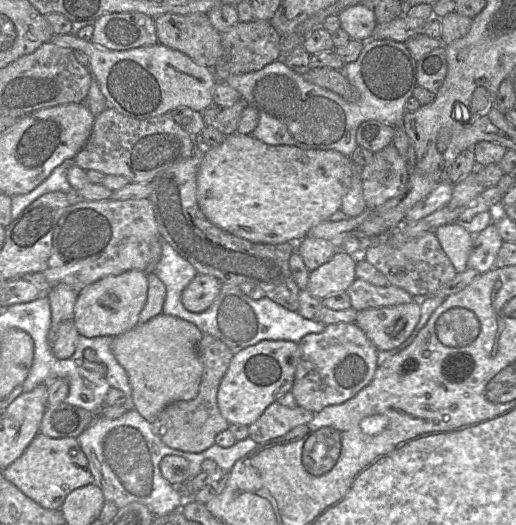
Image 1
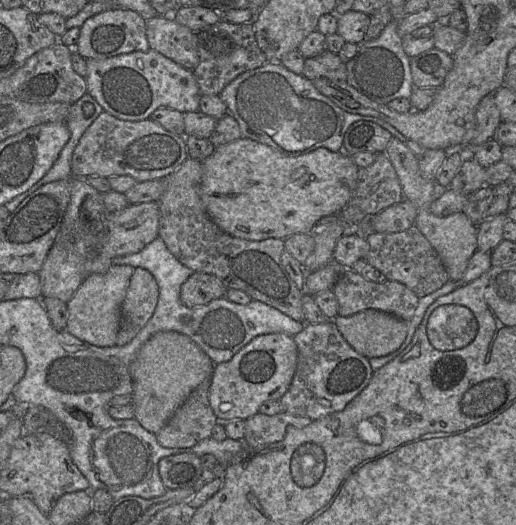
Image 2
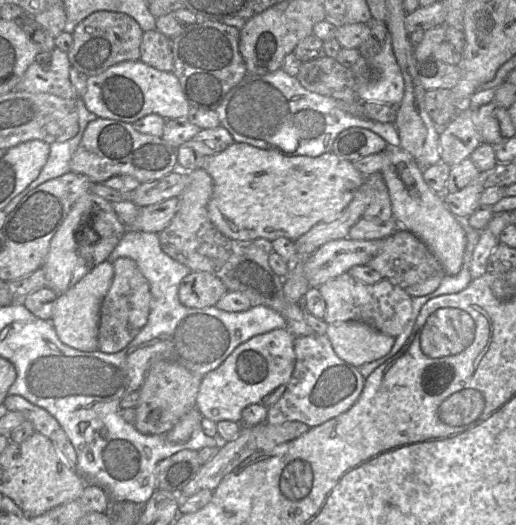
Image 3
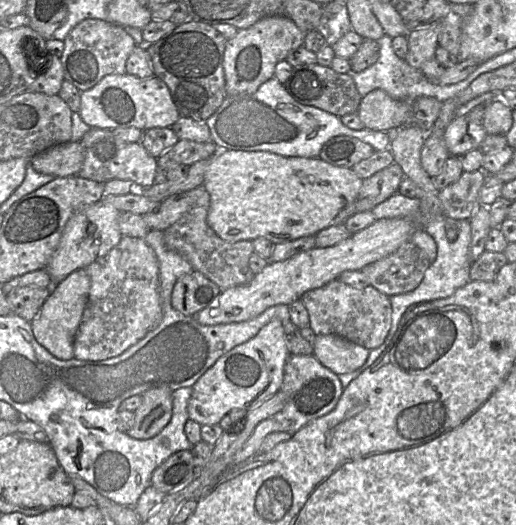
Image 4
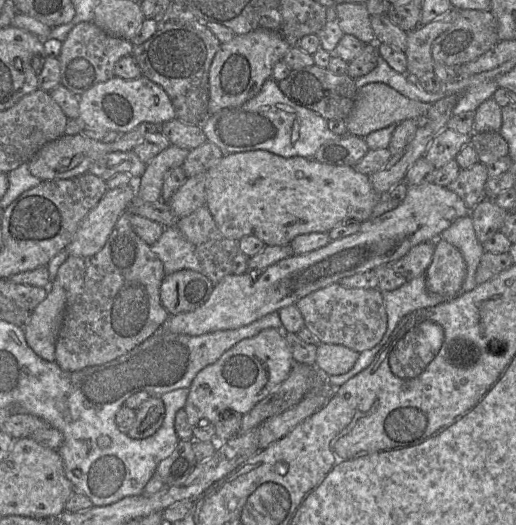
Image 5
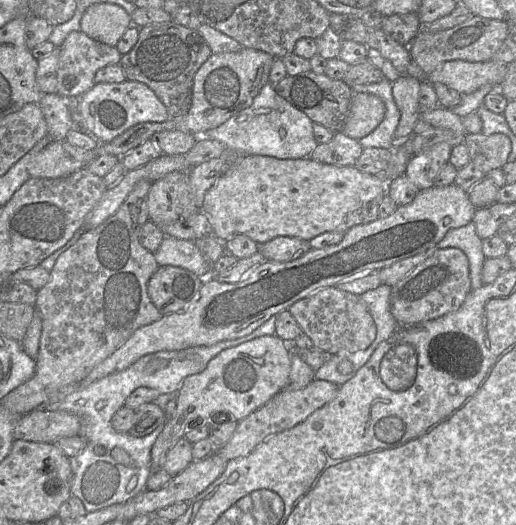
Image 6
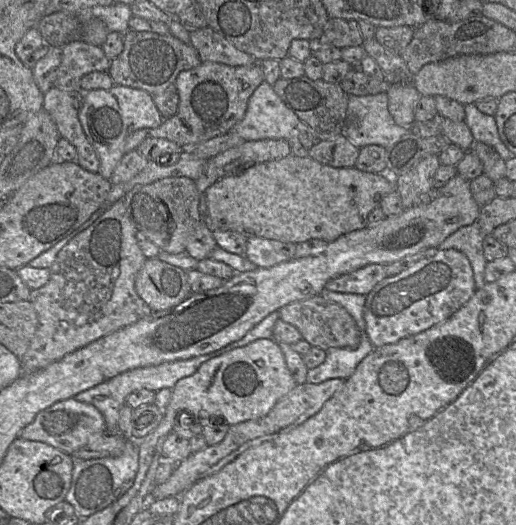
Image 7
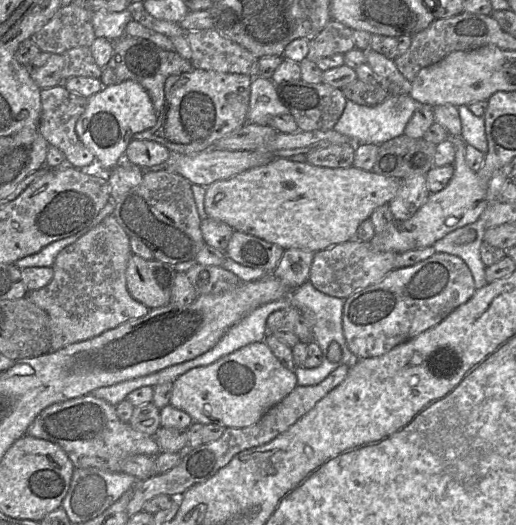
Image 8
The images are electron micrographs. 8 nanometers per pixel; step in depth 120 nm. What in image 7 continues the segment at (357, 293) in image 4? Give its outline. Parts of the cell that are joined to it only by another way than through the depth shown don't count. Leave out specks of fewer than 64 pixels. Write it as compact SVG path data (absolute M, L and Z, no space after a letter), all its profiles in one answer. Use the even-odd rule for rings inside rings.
M320 294L311 298L296 301L283 306L279 310L279 319L295 326L302 335L302 339L326 351L331 347L356 349L361 340L355 320L341 305L323 298Z

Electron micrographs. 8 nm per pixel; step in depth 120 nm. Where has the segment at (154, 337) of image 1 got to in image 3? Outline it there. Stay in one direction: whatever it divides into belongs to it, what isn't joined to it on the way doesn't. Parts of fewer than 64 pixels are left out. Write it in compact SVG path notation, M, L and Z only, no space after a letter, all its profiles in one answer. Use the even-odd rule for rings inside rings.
M158 361L147 372L138 390L136 418L133 423L142 434L154 435L168 432L184 414L195 406L201 379L182 365L172 361Z

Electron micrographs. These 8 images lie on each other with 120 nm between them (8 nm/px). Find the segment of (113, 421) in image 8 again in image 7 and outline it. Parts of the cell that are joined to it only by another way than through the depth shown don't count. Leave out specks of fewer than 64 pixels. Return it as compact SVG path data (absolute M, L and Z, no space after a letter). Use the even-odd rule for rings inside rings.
M72 397L40 411L34 420L20 431L19 438L44 442L72 455L90 440L97 440L103 434L106 434L106 425L102 413L94 405Z

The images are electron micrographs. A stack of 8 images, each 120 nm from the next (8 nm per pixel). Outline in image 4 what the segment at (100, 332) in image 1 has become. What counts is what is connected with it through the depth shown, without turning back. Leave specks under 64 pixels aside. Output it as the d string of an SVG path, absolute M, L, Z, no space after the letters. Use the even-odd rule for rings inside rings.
M84 269L77 270L59 282L31 321L36 341L60 360L69 360L73 355L74 337L87 303L90 278Z

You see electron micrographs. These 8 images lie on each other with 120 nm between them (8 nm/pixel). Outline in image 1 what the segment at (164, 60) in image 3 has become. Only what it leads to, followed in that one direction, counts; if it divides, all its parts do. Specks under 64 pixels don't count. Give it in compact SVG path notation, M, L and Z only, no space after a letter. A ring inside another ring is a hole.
M207 13L162 14L154 18L158 43L189 56L196 64L214 67L222 54L221 33L210 23Z

